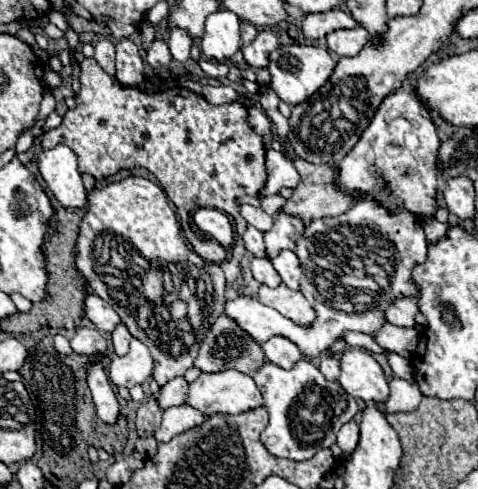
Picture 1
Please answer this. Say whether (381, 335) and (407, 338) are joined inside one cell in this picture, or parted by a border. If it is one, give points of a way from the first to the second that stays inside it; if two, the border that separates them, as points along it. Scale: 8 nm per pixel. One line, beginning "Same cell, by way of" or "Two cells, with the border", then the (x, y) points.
Same cell, by way of (394, 340)

